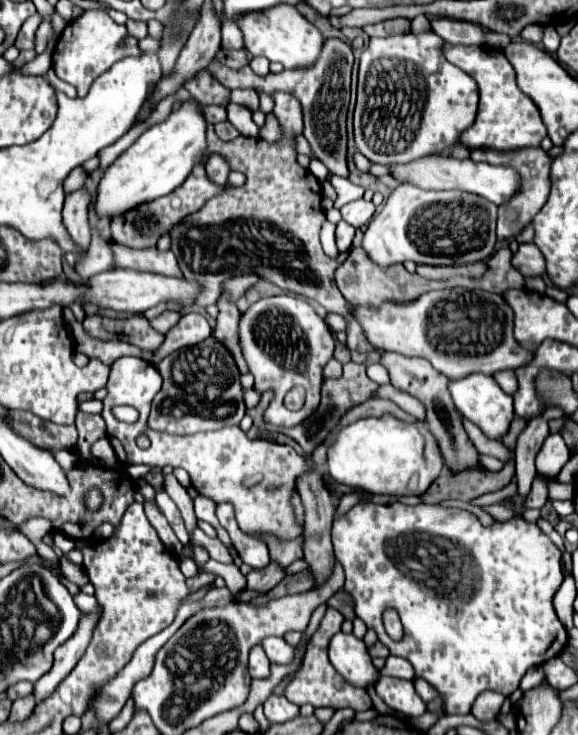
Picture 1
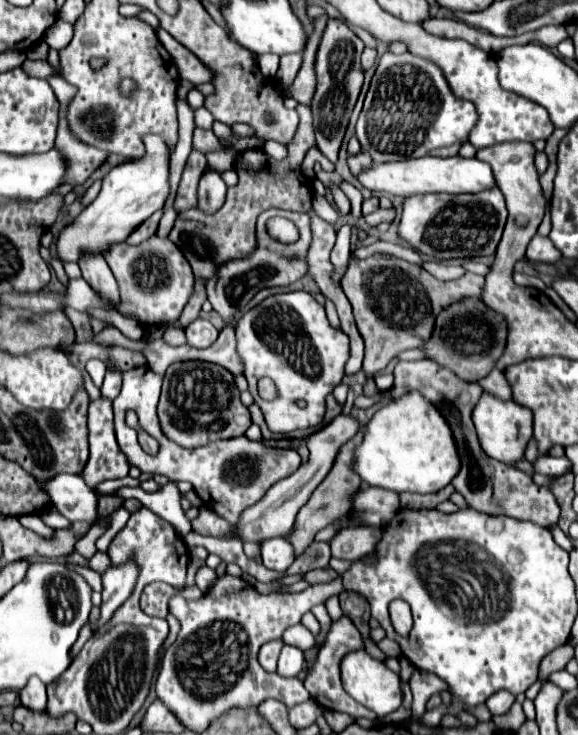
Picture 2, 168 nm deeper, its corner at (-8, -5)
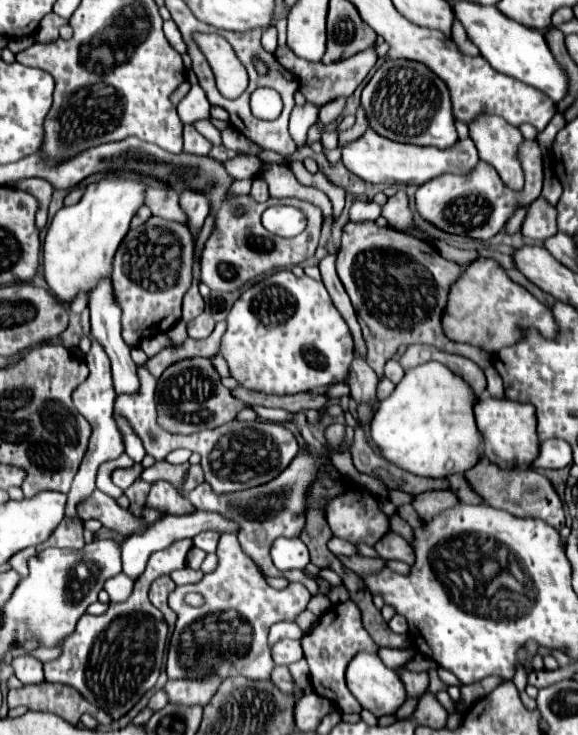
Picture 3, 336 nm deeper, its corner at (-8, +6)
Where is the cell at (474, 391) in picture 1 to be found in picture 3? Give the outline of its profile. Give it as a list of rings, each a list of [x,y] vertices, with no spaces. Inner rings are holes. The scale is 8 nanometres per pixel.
[[[481,397],[475,407],[475,421],[477,429],[483,435],[483,447],[485,455],[499,467],[511,467],[511,465],[531,465],[535,459],[539,439],[537,439],[537,421],[535,421],[535,409],[531,403],[519,403],[511,399],[497,399],[497,397]]]

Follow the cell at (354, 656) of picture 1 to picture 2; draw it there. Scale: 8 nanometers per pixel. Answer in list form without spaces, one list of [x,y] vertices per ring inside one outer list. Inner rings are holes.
[[[351,652],[341,662],[341,678],[345,692],[377,714],[377,718],[383,718],[391,712],[395,712],[403,702],[403,690],[401,690],[401,678],[391,672],[383,662],[371,658],[367,652]]]

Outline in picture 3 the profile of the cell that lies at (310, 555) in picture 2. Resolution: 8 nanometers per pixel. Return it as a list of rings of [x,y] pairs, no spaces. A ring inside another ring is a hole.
[[[339,537],[329,539],[327,547],[329,547],[329,551],[333,551],[335,555],[353,555],[353,553],[357,553],[357,549],[355,549],[353,543],[343,541],[343,539],[339,539]]]

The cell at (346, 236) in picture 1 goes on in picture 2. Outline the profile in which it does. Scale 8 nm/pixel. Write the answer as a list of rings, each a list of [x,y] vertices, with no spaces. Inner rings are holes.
[[[341,226],[337,230],[337,242],[331,250],[331,264],[335,266],[337,272],[345,272],[347,268],[347,262],[349,262],[349,256],[351,256],[351,250],[349,250],[349,236],[351,236],[351,226]]]

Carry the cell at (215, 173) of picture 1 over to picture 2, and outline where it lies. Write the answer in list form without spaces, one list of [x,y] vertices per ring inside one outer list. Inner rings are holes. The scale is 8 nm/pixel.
[[[207,170],[199,182],[199,206],[197,208],[207,214],[217,212],[223,206],[225,192],[227,192],[227,186],[221,180],[219,172]]]

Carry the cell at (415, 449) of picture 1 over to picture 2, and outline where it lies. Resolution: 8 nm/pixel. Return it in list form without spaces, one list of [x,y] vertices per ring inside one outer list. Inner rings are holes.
[[[407,392],[397,400],[379,408],[367,424],[367,434],[355,450],[353,470],[369,486],[385,490],[429,494],[443,490],[459,472],[459,454],[455,452],[455,440],[447,420],[439,416],[439,410],[419,396],[419,392]]]

